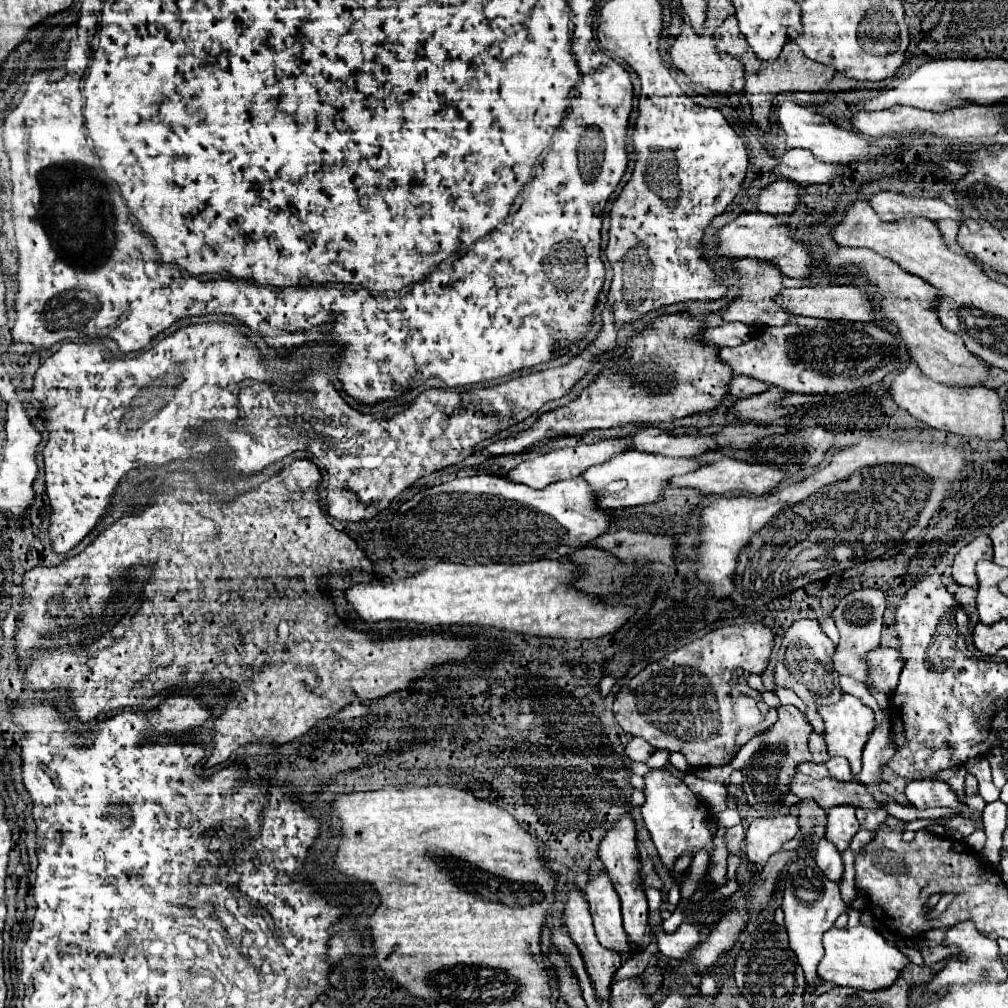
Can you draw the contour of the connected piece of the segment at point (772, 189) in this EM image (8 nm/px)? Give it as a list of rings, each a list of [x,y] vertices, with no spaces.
[[[786,179],[776,181],[760,193],[756,209],[762,213],[772,213],[772,215],[790,215],[800,203],[802,189],[804,189],[802,185],[788,183]]]

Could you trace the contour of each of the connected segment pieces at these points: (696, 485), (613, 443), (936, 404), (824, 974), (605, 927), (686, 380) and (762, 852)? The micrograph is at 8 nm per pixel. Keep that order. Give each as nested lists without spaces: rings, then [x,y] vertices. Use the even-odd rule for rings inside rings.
[[[724,457],[716,463],[700,467],[698,471],[670,479],[670,485],[672,487],[692,487],[702,493],[716,493],[716,495],[728,495],[734,491],[742,491],[742,493],[750,493],[750,495],[766,495],[784,479],[790,479],[790,473],[780,471],[780,469],[770,469],[768,465],[760,465],[760,463],[734,461],[730,457]]]
[[[608,439],[608,441],[600,441],[600,443],[594,443],[594,445],[578,445],[578,447],[566,447],[566,449],[558,449],[558,451],[550,451],[546,455],[538,455],[536,459],[530,459],[530,461],[524,461],[520,467],[516,467],[514,471],[510,471],[506,477],[514,483],[524,483],[528,487],[534,487],[534,489],[542,489],[550,483],[556,483],[556,481],[562,481],[562,479],[576,479],[582,475],[582,471],[598,465],[598,463],[606,463],[606,459],[612,459],[614,455],[620,455],[620,453],[626,453],[634,449],[630,441],[626,439]]]
[[[910,363],[904,371],[900,371],[890,389],[898,407],[906,409],[914,419],[924,421],[928,427],[938,431],[948,431],[962,437],[980,437],[988,441],[998,441],[1004,435],[1004,419],[1002,419],[1002,399],[994,389],[974,387],[970,393],[958,391],[958,387],[946,387],[922,375],[916,363]]]
[[[866,925],[844,929],[832,927],[824,935],[824,949],[826,953],[818,965],[818,975],[822,981],[830,981],[840,987],[880,991],[890,987],[894,979],[898,979],[898,971],[902,971],[902,967],[910,965],[910,959],[904,953],[900,953],[898,947],[884,941],[884,937],[874,927]]]
[[[606,873],[592,875],[584,893],[594,917],[594,929],[600,945],[630,957],[634,953],[634,945],[630,945],[630,939],[622,927],[620,899],[610,883],[610,877]]]
[[[686,313],[684,315],[660,315],[652,327],[648,327],[632,337],[628,351],[622,357],[618,357],[616,365],[608,367],[608,371],[604,375],[600,375],[598,381],[594,381],[590,387],[586,387],[576,401],[572,401],[570,405],[560,407],[556,411],[544,413],[538,419],[538,423],[522,435],[520,445],[526,449],[530,445],[536,445],[538,441],[542,441],[548,435],[560,435],[560,433],[580,435],[588,429],[608,429],[608,427],[634,425],[634,423],[656,425],[662,421],[674,421],[674,419],[682,419],[682,417],[688,417],[694,413],[716,409],[722,403],[722,399],[728,395],[728,387],[730,387],[734,373],[730,371],[730,367],[726,367],[726,363],[722,363],[718,359],[720,347],[706,347],[704,343],[698,343],[698,339],[694,339],[694,335],[698,335],[698,331],[702,331],[702,329],[704,329],[704,321],[698,317],[690,317]]]
[[[792,815],[776,817],[758,817],[746,831],[746,857],[756,867],[756,873],[762,871],[764,863],[778,851],[782,845],[798,835],[798,819]]]

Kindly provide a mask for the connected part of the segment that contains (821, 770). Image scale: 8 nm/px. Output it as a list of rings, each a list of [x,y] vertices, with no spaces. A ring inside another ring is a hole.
[[[802,763],[798,767],[800,773],[808,775],[808,777],[814,777],[814,779],[826,779],[828,777],[828,769],[826,765],[818,765],[818,763]]]

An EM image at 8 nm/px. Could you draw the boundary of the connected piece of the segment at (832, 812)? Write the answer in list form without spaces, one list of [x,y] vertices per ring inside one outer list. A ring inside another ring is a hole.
[[[832,807],[828,809],[828,825],[826,825],[826,839],[834,843],[834,847],[844,853],[854,835],[860,831],[858,819],[854,815],[854,807]]]

